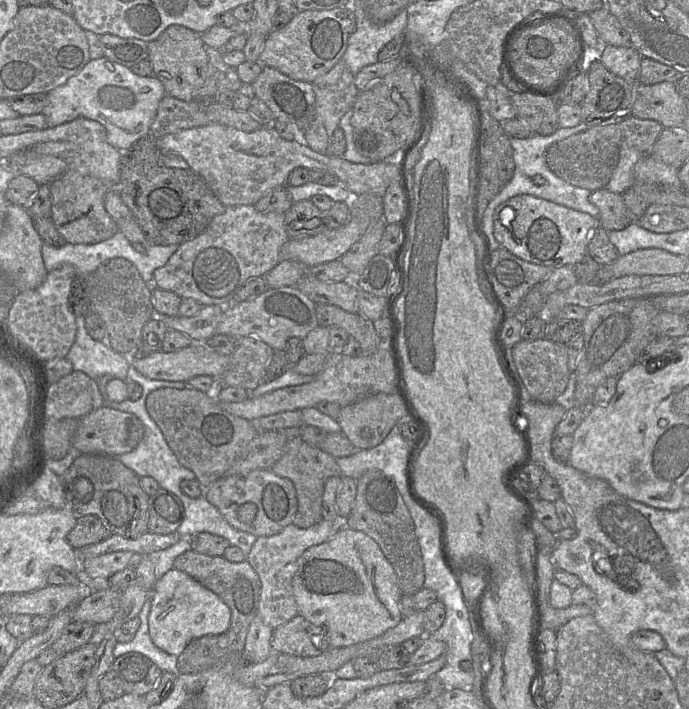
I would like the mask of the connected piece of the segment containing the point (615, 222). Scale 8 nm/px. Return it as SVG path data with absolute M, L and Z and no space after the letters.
M603 188L592 192L590 201L599 209L598 225L607 231L625 229L633 222L622 194Z

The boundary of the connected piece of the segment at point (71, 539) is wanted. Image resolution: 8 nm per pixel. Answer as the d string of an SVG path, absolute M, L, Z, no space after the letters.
M94 515L77 516L75 526L67 535L68 544L75 550L99 543L113 533Z

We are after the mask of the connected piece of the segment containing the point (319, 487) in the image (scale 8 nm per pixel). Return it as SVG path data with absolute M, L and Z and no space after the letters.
M300 436L289 440L286 451L269 469L279 477L290 480L296 490L298 508L293 523L299 528L308 528L323 519L322 496L326 480L340 476L340 468L335 459L317 447L304 442Z

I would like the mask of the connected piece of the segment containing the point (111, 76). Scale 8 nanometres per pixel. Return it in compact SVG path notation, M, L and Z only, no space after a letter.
M103 56L91 59L65 84L49 91L42 114L49 128L77 118L95 120L105 127L107 141L115 148L125 150L140 138L150 135L151 123L165 95L162 82L155 76L136 75L126 66Z

